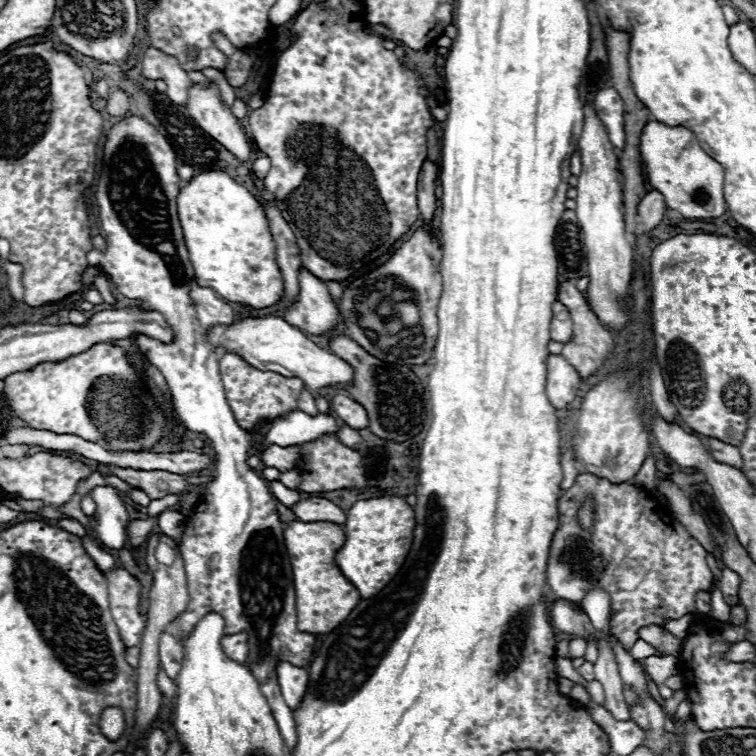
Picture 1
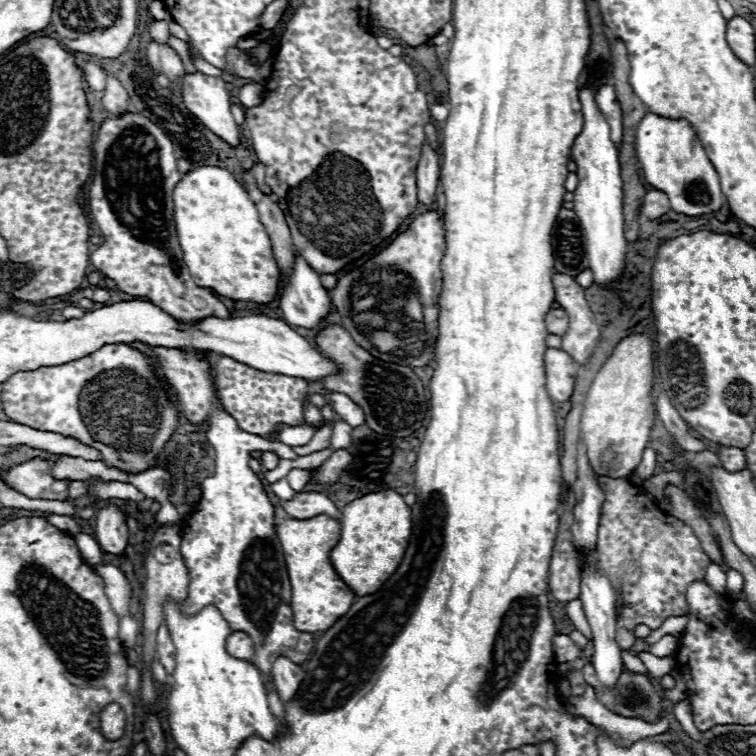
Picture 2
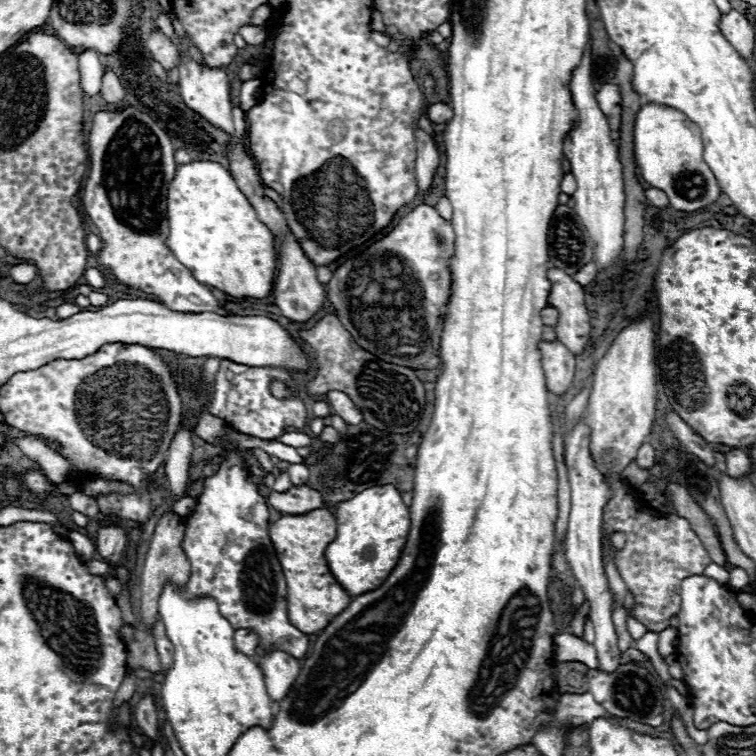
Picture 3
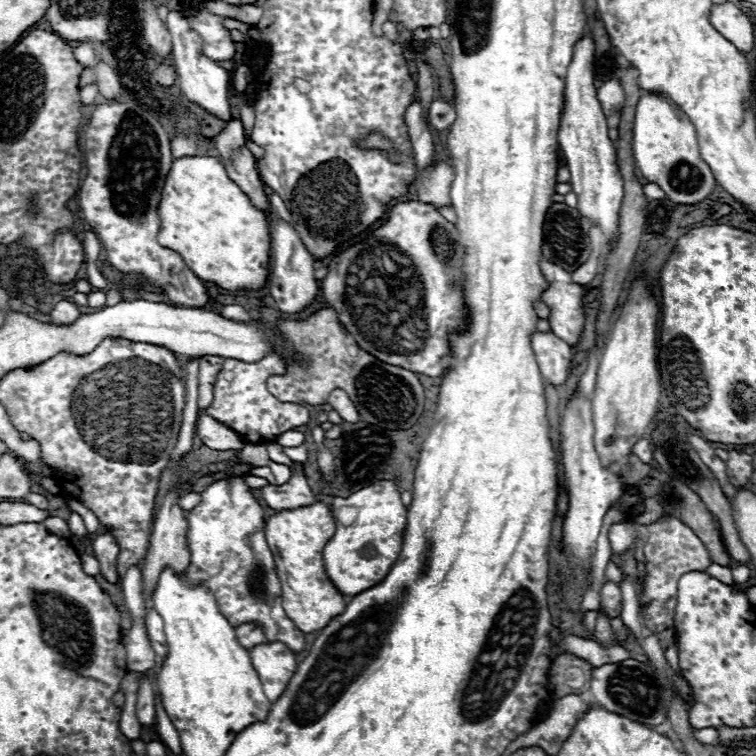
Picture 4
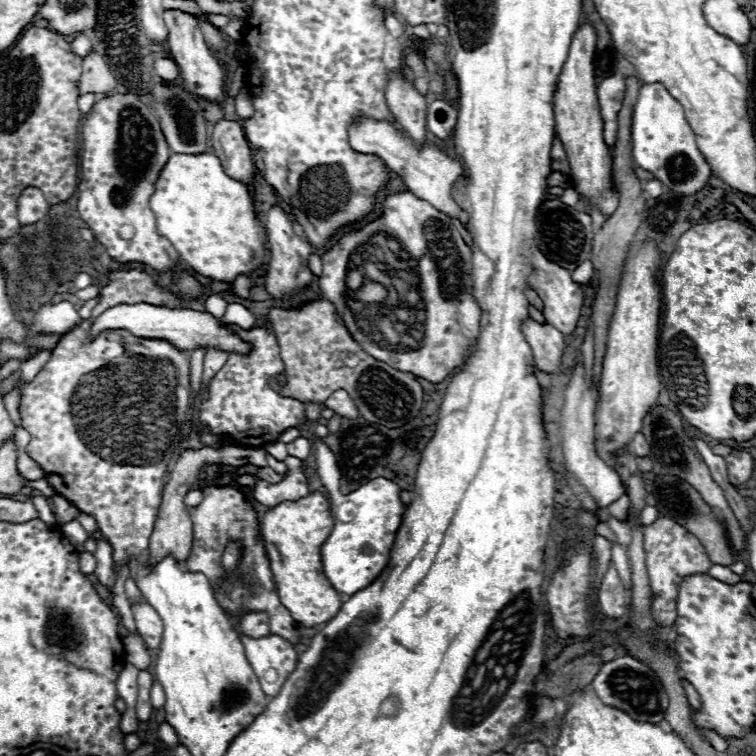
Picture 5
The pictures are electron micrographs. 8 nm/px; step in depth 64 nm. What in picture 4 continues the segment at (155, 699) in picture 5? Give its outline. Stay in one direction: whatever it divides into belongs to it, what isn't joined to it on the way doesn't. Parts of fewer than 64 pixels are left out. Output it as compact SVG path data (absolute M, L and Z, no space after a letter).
M156 694L156 730L158 730L158 736L160 740L174 752L174 754L180 754L182 748L180 748L180 738L178 738L178 732L176 728L172 726L172 722L168 720L166 712L164 712L164 706L162 706L162 698Z

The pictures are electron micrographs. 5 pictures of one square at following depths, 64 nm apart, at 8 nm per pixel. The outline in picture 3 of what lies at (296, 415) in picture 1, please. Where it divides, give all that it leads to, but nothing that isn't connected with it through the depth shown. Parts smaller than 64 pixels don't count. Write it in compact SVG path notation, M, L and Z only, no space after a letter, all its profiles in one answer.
M284 432L280 438L278 438L282 444L286 446L292 446L292 448L302 448L302 446L308 446L310 444L310 436L304 434L304 432Z

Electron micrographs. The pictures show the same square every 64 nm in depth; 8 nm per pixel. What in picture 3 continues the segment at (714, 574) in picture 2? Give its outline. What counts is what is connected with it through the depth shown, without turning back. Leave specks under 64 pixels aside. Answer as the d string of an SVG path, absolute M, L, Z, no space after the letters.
M714 562L704 570L704 576L712 578L712 580L716 580L716 582L720 582L720 584L728 584L728 580L730 580L730 572L728 572L726 568L714 564Z

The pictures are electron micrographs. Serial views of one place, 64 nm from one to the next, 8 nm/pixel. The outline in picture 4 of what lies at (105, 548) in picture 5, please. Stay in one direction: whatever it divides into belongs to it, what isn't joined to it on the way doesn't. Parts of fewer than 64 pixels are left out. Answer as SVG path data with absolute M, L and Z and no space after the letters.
M108 532L98 534L98 538L94 538L92 542L92 552L96 556L96 560L100 562L100 574L114 584L118 574L116 574L116 556L118 556L118 544L114 540L114 536L110 536Z

